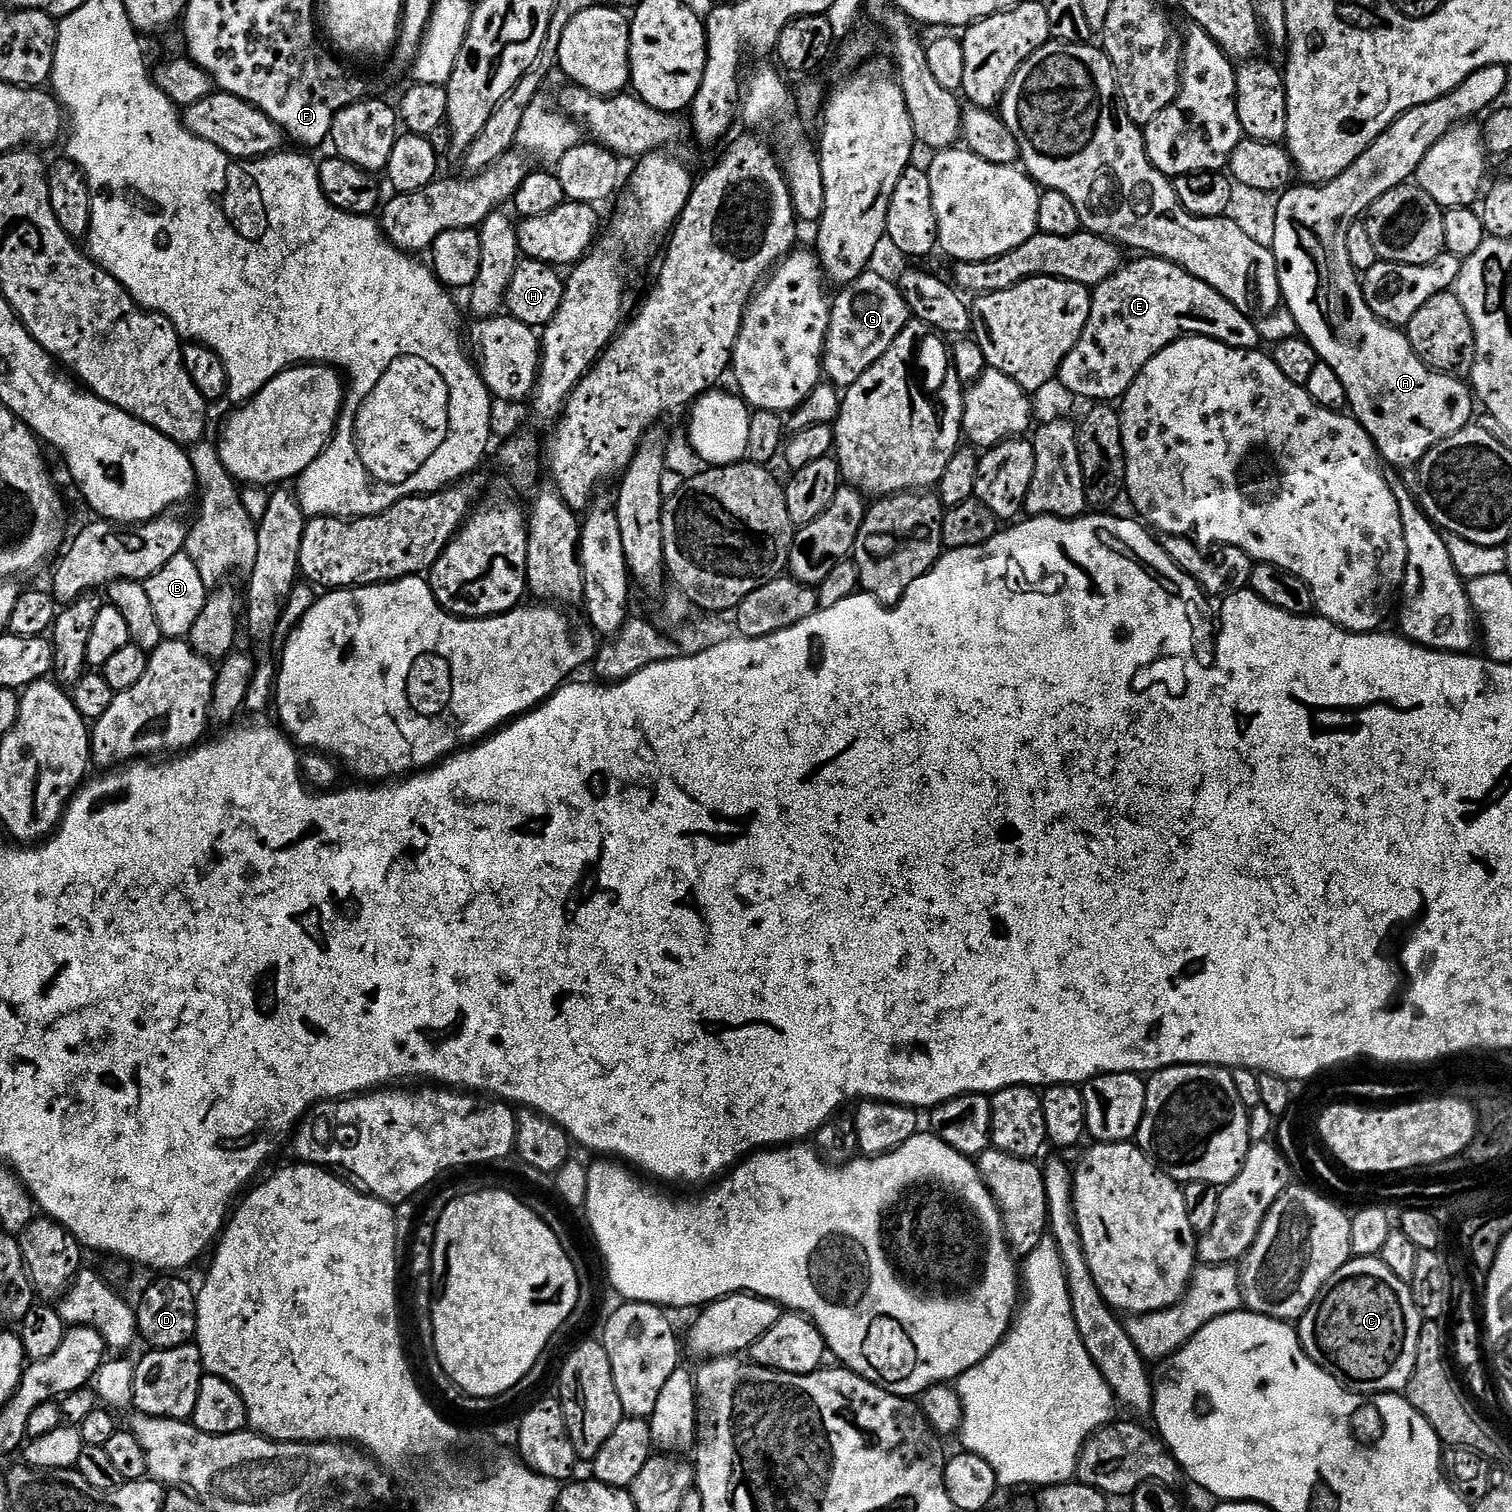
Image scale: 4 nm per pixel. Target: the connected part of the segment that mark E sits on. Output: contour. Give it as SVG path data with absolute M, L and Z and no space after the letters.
M1150 255L1136 259L1140 260L1125 263L1110 278L1095 285L1086 330L1082 330L1082 338L1060 367L1060 384L1081 401L1119 401L1146 362L1183 336L1205 336L1231 348L1261 347L1257 321L1242 314L1218 290L1169 260Z

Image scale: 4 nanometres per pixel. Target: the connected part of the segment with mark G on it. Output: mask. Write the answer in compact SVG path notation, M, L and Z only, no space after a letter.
M875 270L864 272L852 284L839 289L840 297L831 301L832 313L828 323L828 333L824 339L824 359L822 372L827 383L836 385L837 389L847 390L890 350L894 338L910 322L900 289Z

